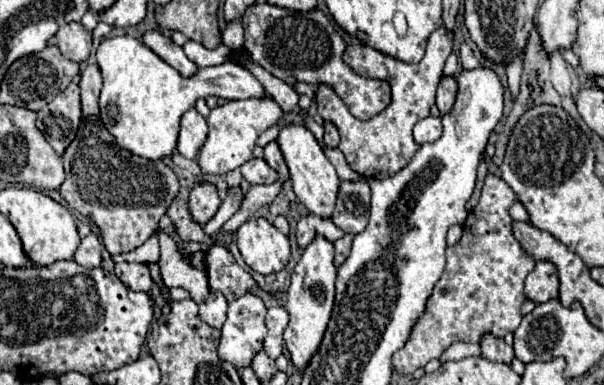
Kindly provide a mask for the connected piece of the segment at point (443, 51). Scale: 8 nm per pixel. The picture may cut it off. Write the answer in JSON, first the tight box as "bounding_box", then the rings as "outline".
{"bounding_box":[317,28,453,178],"outline":[[[437,28],[429,36],[427,52],[425,52],[423,60],[417,64],[405,64],[405,62],[401,62],[389,54],[383,54],[371,46],[365,46],[365,44],[347,46],[343,60],[361,76],[379,78],[379,80],[389,82],[391,92],[393,92],[391,104],[381,114],[377,114],[375,118],[371,118],[367,122],[361,122],[353,114],[349,114],[345,102],[329,86],[317,88],[317,110],[325,122],[331,122],[339,130],[339,134],[341,134],[339,150],[345,154],[347,164],[357,174],[367,176],[367,178],[393,176],[395,172],[405,168],[405,164],[409,164],[409,160],[415,156],[419,146],[415,144],[411,130],[413,130],[415,122],[429,116],[429,108],[435,104],[435,90],[443,76],[443,66],[445,66],[447,56],[451,54],[451,46],[453,46],[453,34],[447,32],[445,28]]]}

